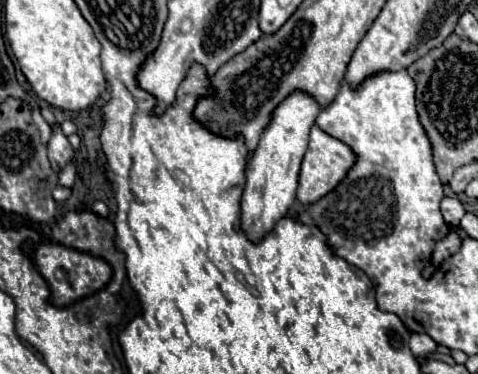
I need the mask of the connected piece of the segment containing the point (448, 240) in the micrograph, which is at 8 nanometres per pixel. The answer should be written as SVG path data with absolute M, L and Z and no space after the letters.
M449 233L445 239L441 239L439 243L436 243L431 261L435 267L439 267L447 257L451 257L453 253L457 253L461 247L461 239L457 237L457 233Z

